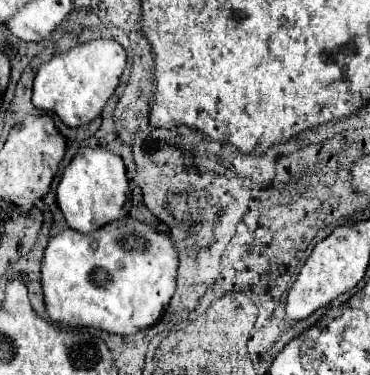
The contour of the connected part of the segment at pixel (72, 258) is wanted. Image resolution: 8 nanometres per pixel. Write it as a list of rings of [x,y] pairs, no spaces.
[[[124,217],[94,235],[66,229],[50,239],[42,261],[42,289],[52,321],[130,335],[154,325],[176,289],[178,251],[166,233]]]

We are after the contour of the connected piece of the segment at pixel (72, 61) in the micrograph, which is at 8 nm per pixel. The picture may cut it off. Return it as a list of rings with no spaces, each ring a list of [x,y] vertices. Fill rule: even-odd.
[[[96,39],[76,45],[74,49],[54,55],[44,63],[34,79],[32,103],[40,111],[56,113],[68,127],[88,125],[100,117],[126,69],[126,51],[114,39]]]

